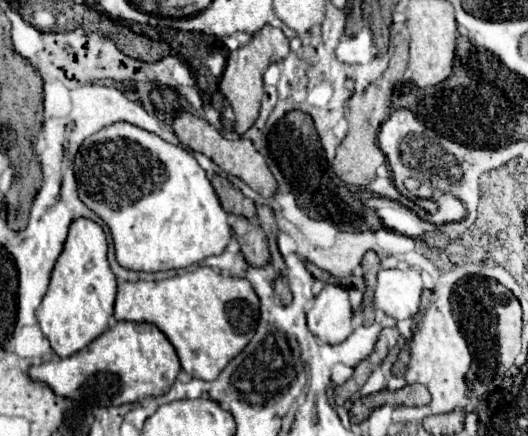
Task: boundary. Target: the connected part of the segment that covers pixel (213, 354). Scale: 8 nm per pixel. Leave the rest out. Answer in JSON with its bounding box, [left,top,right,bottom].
[114,266,258,380]

